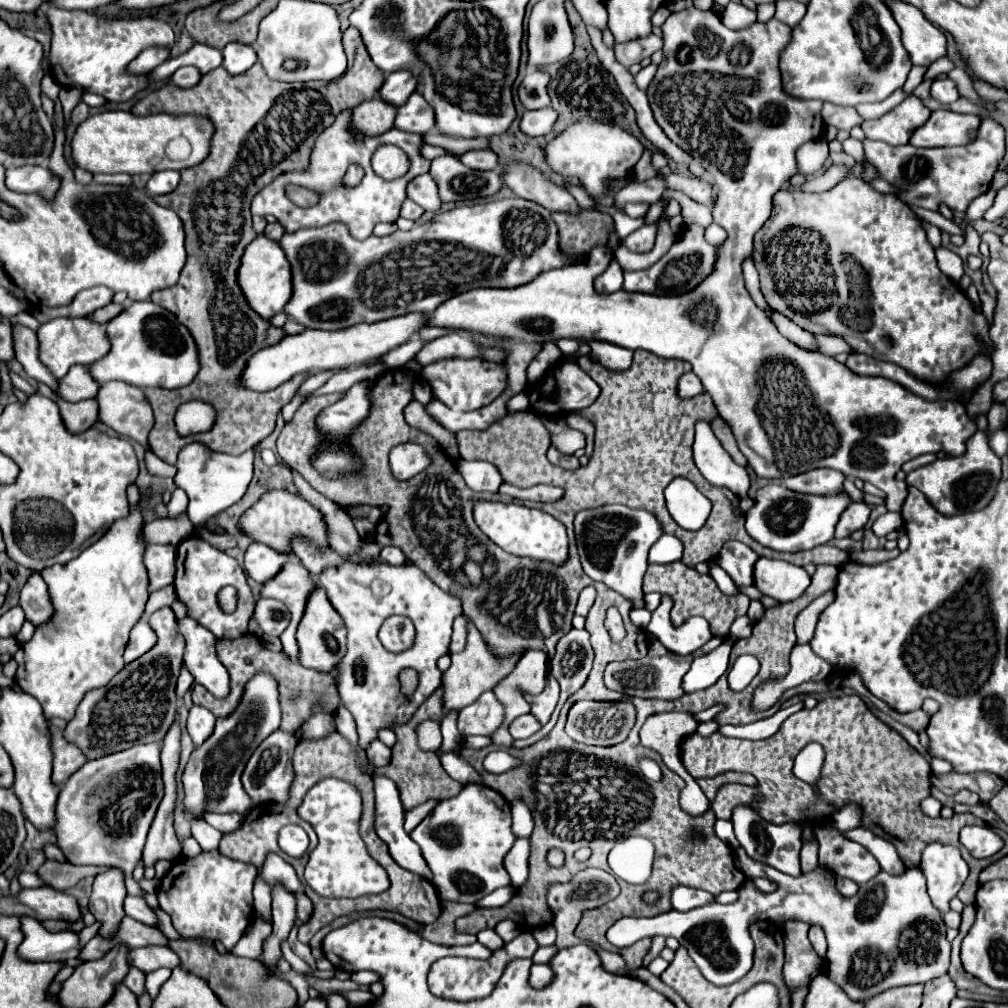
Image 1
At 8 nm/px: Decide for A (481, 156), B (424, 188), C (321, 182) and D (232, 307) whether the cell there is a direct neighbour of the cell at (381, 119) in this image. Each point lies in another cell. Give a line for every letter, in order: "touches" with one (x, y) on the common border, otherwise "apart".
A: apart
B: apart
C: touches (362, 133)
D: touches (364, 101)

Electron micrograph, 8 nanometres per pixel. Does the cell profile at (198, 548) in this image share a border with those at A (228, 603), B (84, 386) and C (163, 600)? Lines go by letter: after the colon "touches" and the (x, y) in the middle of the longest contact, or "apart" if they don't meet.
A: touches (236, 598)
B: apart
C: touches (175, 590)

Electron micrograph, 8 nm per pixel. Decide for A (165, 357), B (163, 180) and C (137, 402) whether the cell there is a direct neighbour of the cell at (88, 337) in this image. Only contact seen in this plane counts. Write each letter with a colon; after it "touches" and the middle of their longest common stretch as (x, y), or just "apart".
A: touches (109, 350)
B: apart
C: apart

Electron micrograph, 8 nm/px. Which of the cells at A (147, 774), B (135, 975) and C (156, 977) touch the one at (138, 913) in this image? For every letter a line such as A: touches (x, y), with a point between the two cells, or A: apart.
A: touches (142, 897)
B: apart
C: apart

